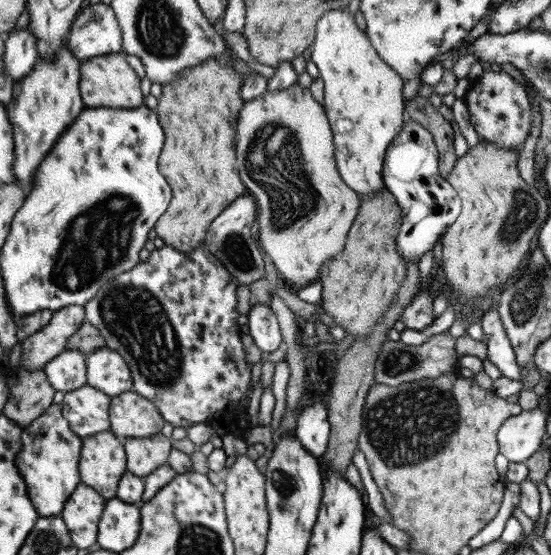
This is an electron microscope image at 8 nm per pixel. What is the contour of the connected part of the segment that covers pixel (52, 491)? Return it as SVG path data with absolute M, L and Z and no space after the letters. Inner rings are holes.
M52 403L32 424L23 427L21 441L23 446L16 458L16 468L24 478L36 512L42 518L61 515L67 498L81 484L78 462L82 438L72 432L69 422L63 417L61 404Z

